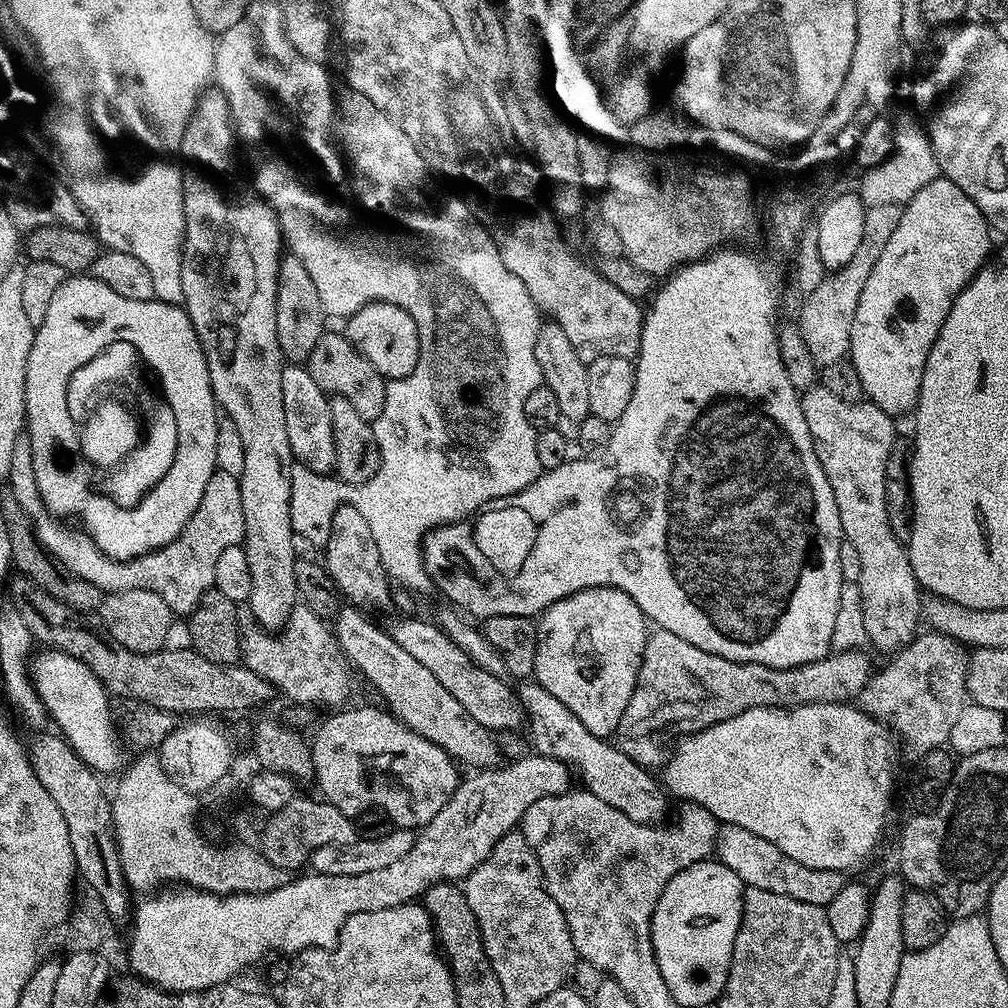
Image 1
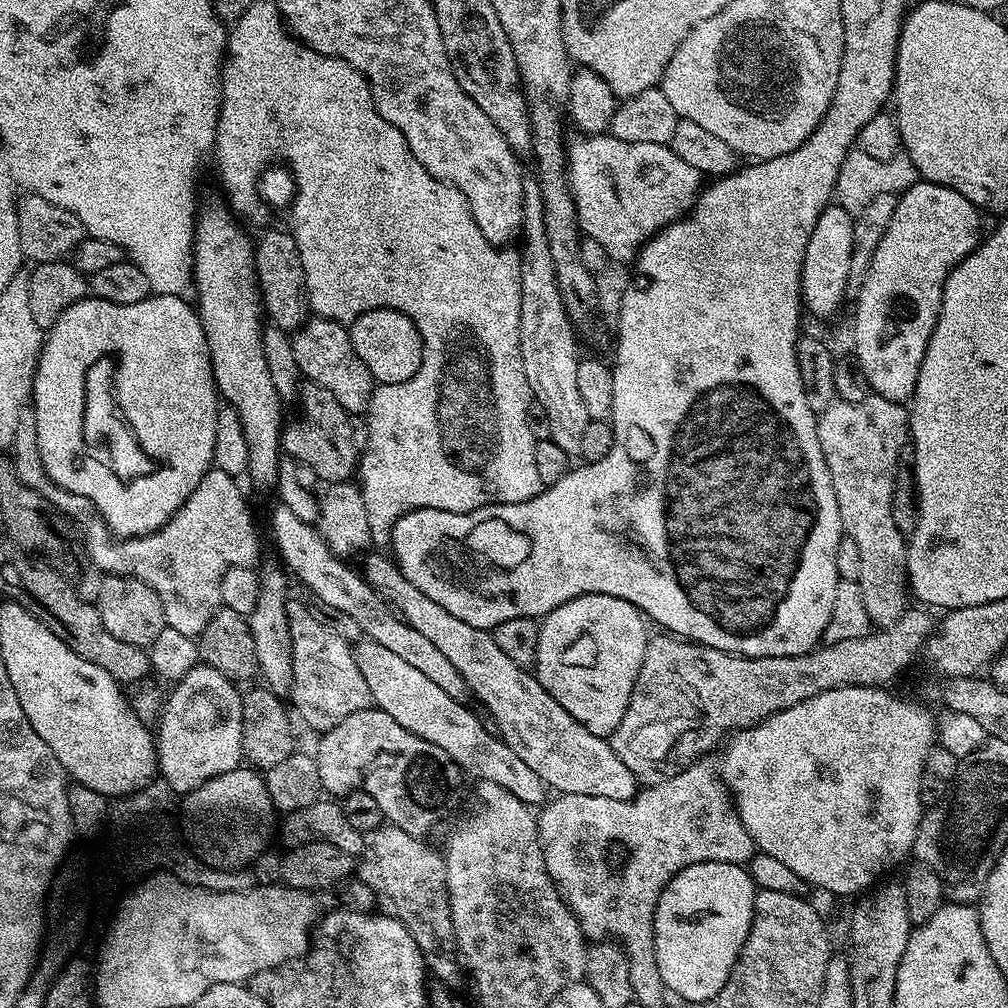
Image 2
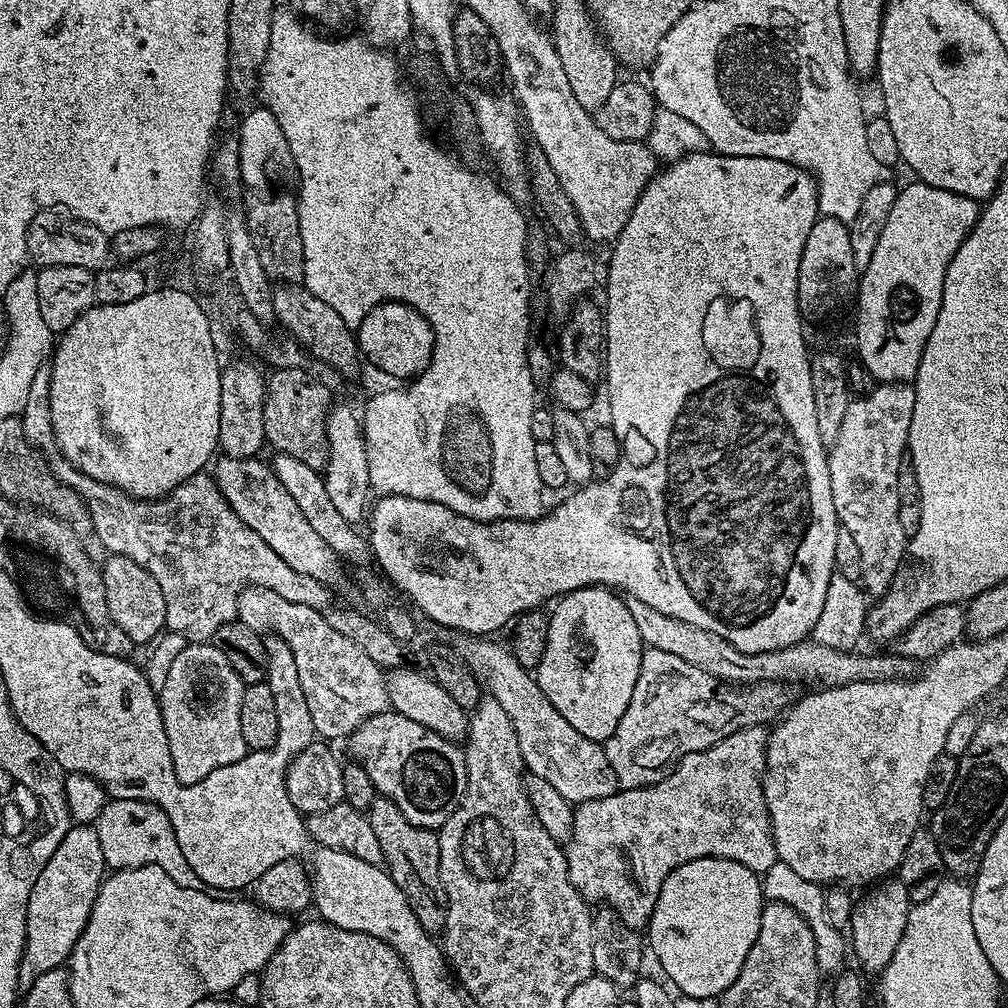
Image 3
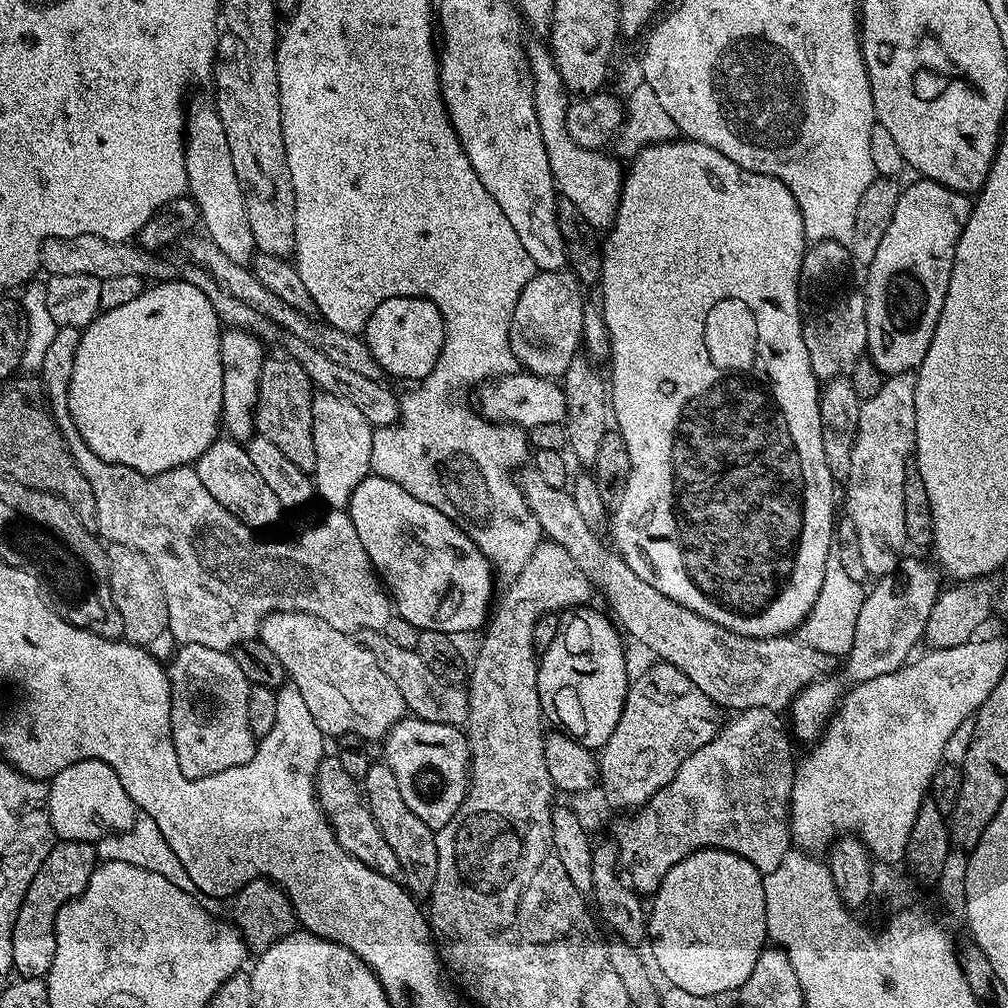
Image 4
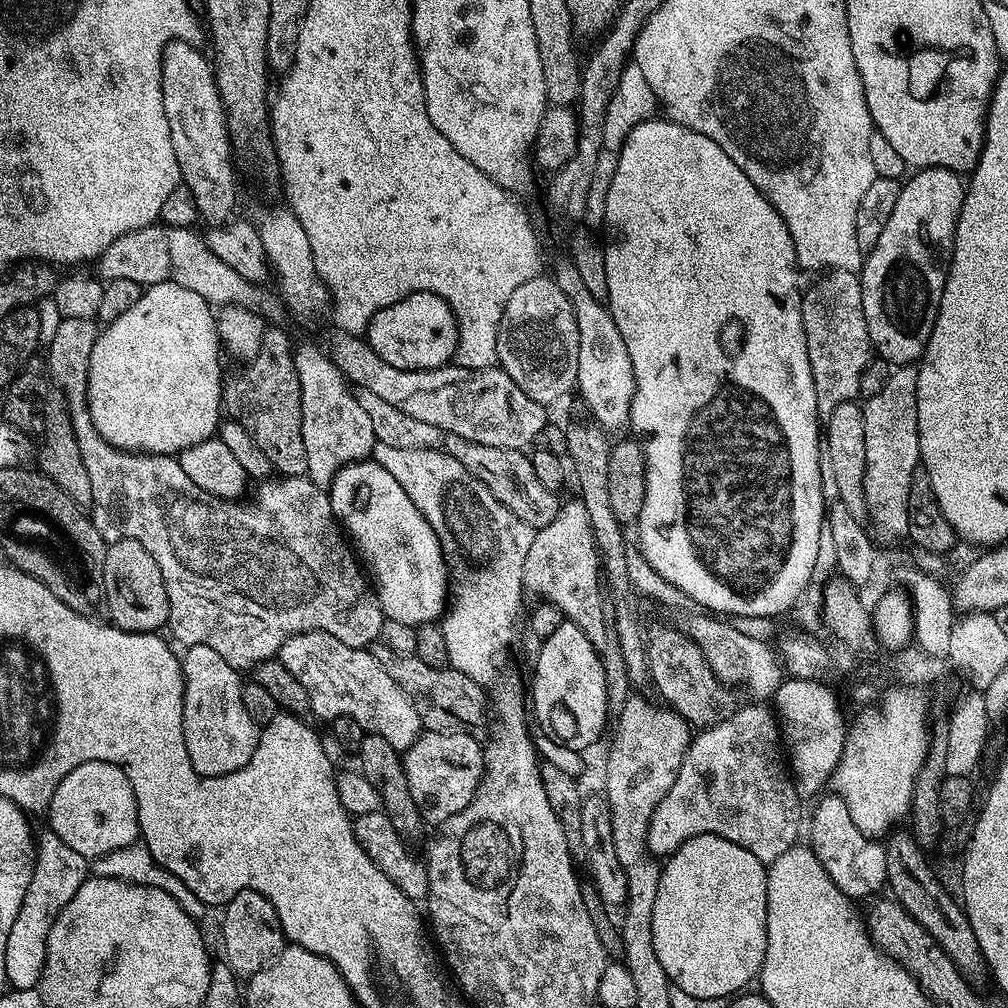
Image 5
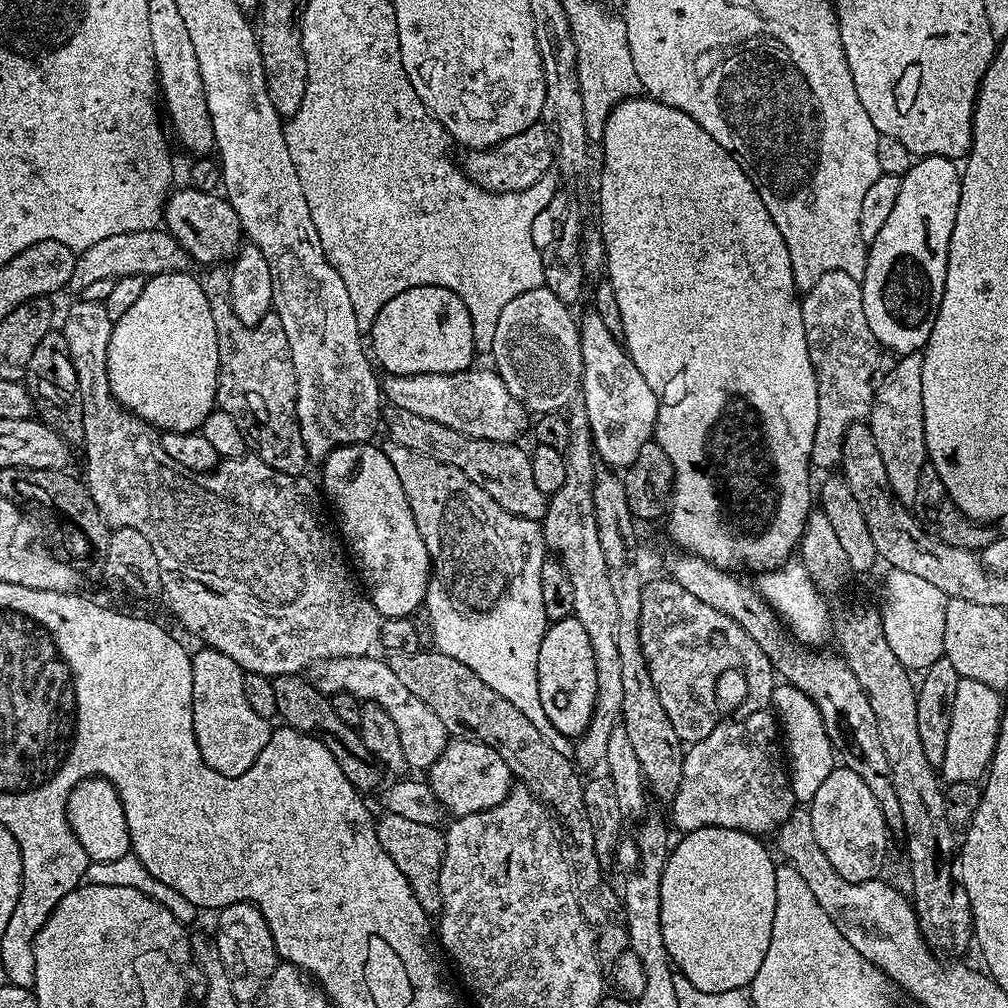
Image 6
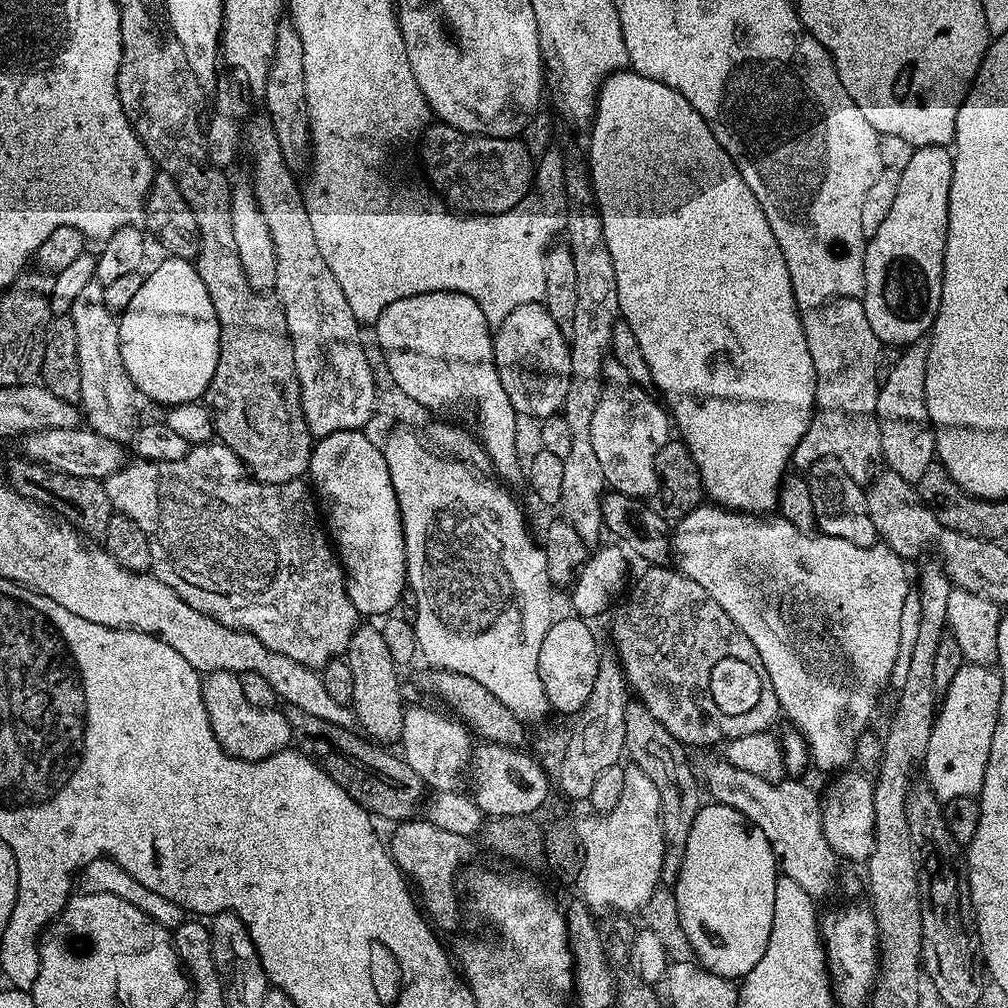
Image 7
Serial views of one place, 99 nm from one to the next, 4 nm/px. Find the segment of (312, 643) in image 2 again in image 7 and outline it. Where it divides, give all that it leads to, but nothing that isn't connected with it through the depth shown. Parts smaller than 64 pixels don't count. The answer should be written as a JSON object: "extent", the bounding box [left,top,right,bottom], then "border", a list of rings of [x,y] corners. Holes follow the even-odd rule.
{"extent":[402,706,474,792],"border":[[[408,706],[404,709],[404,725],[402,726],[404,752],[402,751],[402,759],[410,766],[410,770],[414,770],[414,774],[422,777],[429,789],[437,792],[456,792],[459,789],[460,779],[463,776],[465,779],[474,751],[474,740],[470,735],[469,729],[457,719],[451,719],[439,716],[436,712],[427,712],[424,708]]]}

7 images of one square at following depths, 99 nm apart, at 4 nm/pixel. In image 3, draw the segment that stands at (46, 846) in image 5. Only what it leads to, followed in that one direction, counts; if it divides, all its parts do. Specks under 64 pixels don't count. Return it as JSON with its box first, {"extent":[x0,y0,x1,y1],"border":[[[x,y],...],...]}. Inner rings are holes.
{"extent":[20,846,90,989],"border":[[[61,846],[58,850],[54,850],[54,854],[50,854],[50,862],[46,862],[46,866],[42,866],[42,874],[38,874],[38,882],[34,882],[34,890],[30,890],[30,902],[26,906],[26,942],[24,943],[24,953],[20,959],[20,988],[28,989],[31,984],[38,982],[38,978],[42,978],[42,974],[46,974],[46,970],[54,970],[61,967],[71,956],[74,946],[78,942],[78,938],[82,934],[82,930],[88,921],[88,909],[90,907],[90,888],[88,892],[88,880],[84,876],[80,876],[80,864],[76,860],[72,860],[72,852],[68,846]]]}

